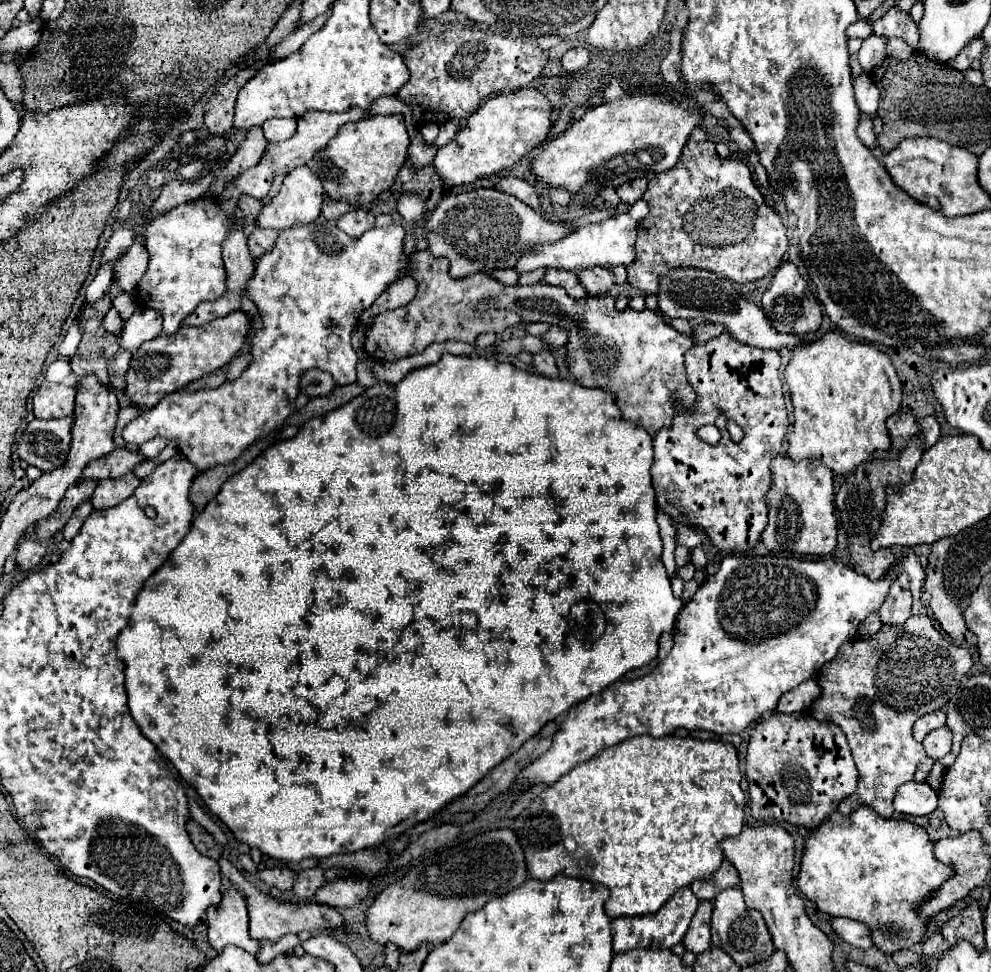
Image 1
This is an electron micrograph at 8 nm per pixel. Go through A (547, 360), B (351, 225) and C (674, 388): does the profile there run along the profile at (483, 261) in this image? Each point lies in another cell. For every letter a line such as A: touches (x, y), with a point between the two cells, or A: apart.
A: apart
B: apart
C: touches (448, 267)

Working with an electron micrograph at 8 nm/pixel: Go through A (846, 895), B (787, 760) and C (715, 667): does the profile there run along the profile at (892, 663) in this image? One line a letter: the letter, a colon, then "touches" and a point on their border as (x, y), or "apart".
A: touches (867, 806)
B: touches (847, 746)
C: touches (835, 655)

